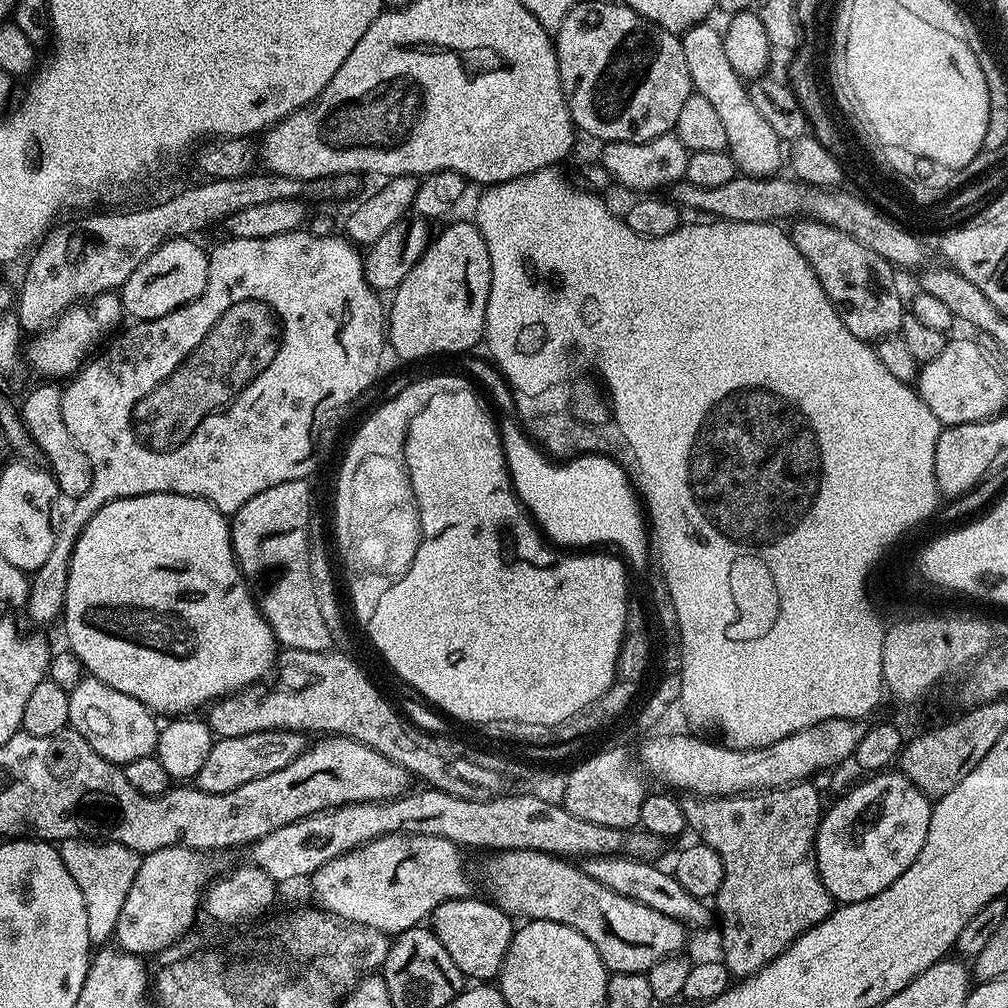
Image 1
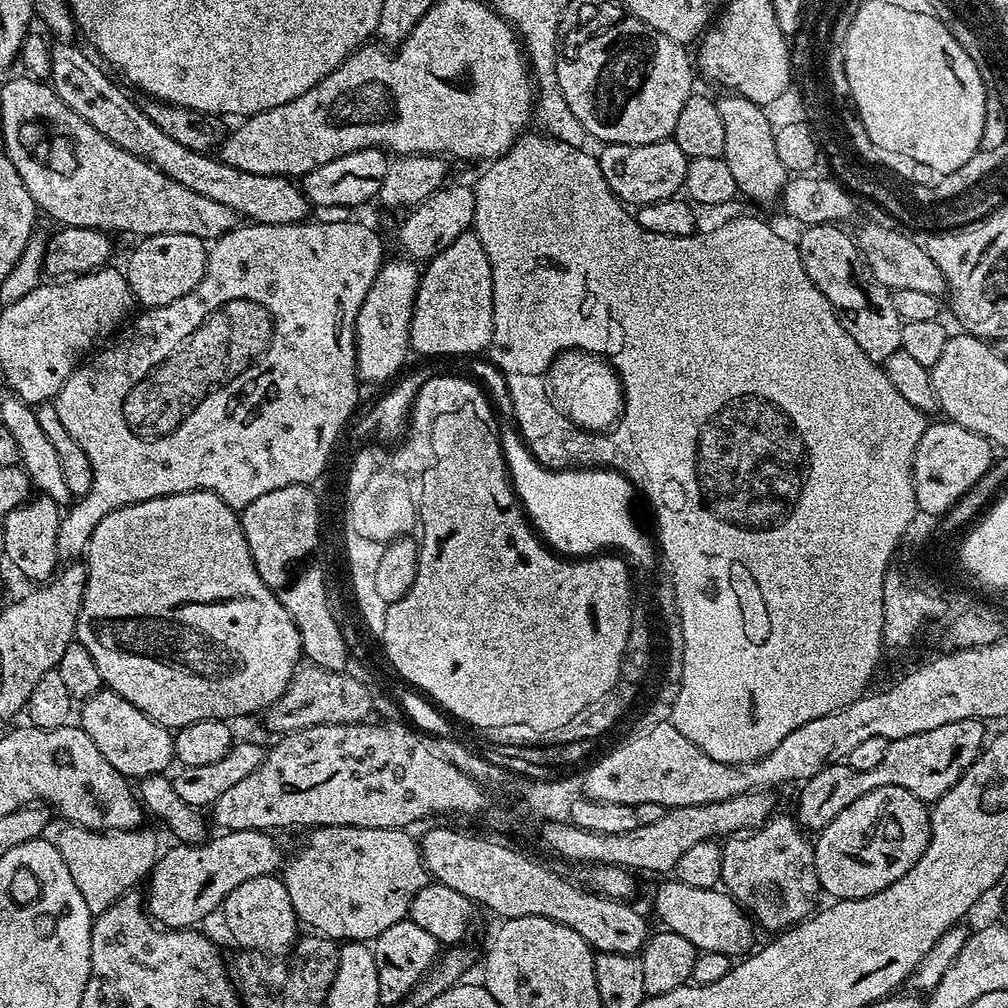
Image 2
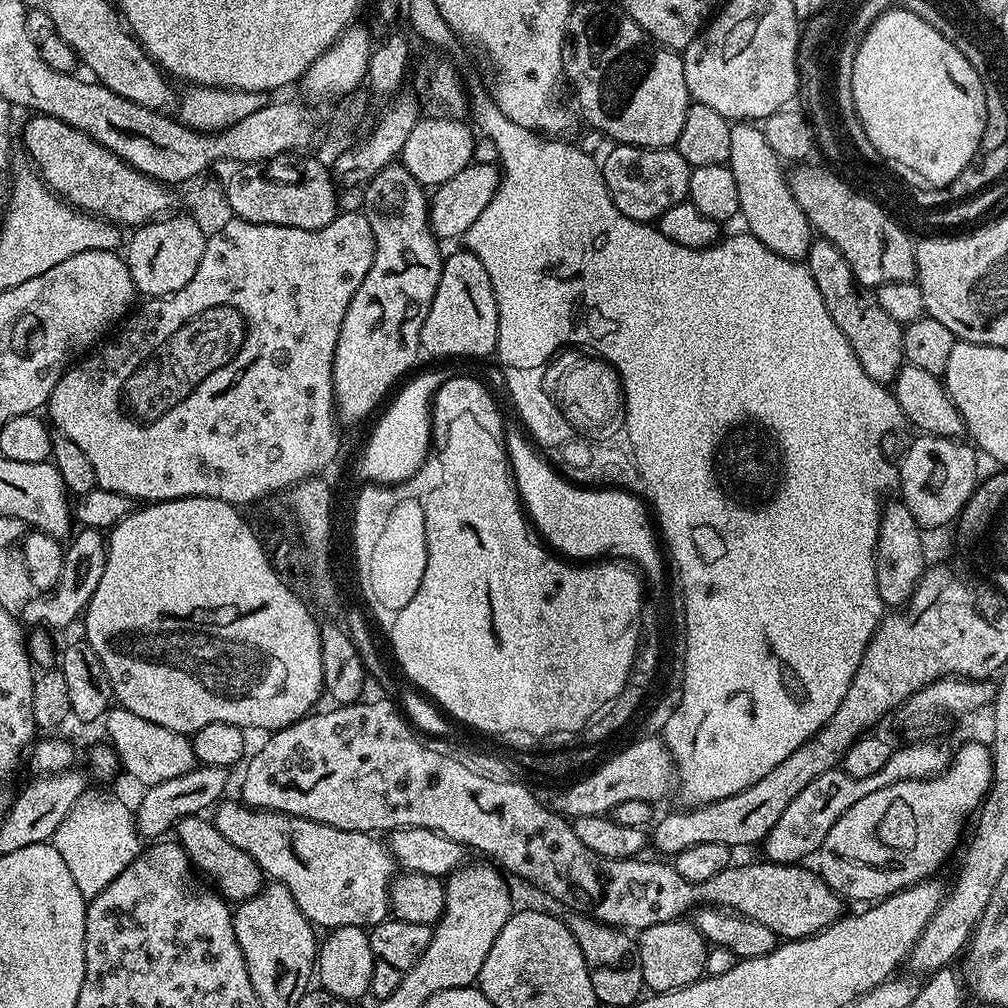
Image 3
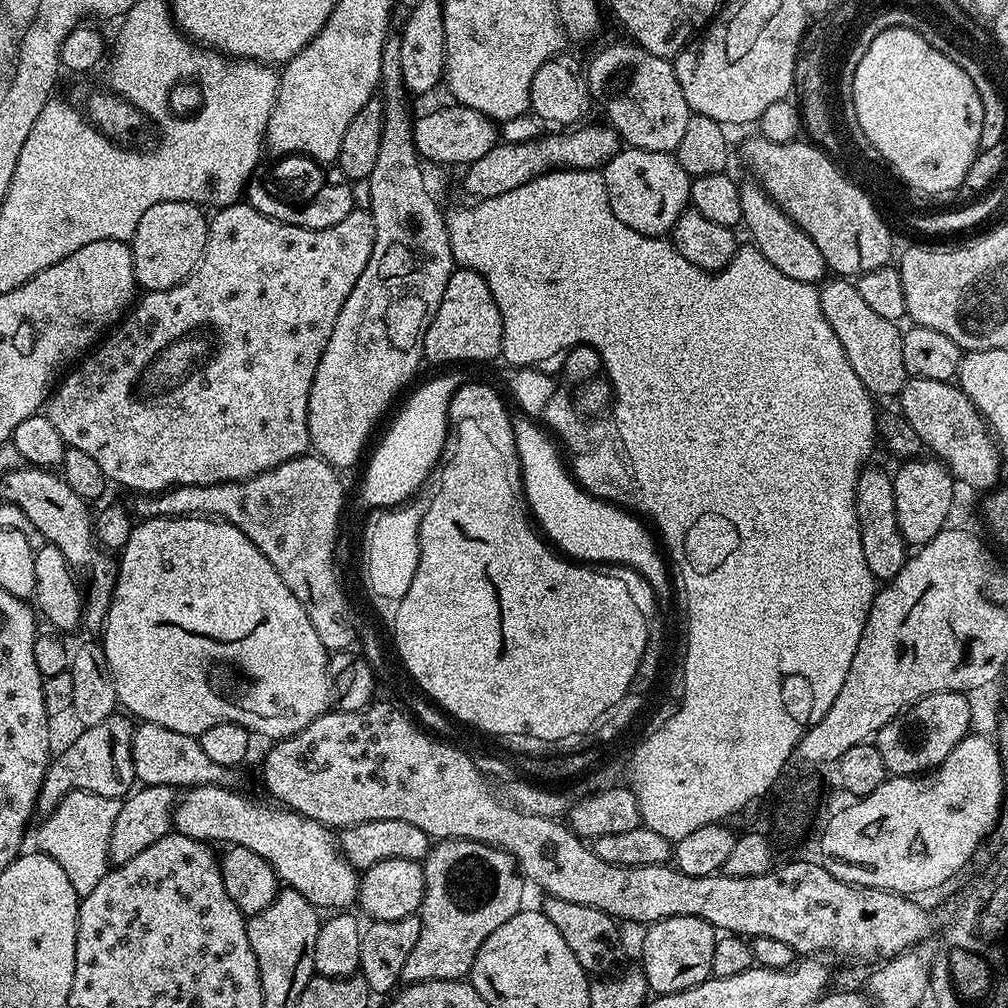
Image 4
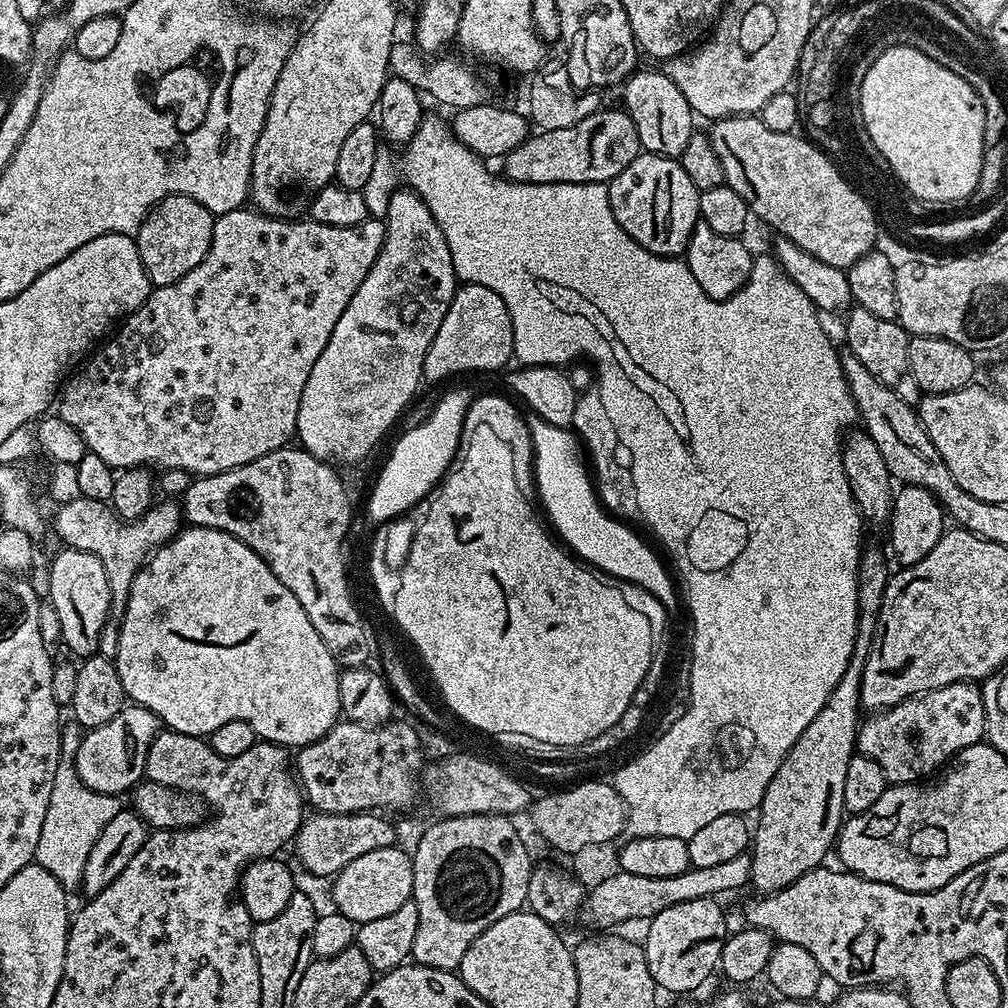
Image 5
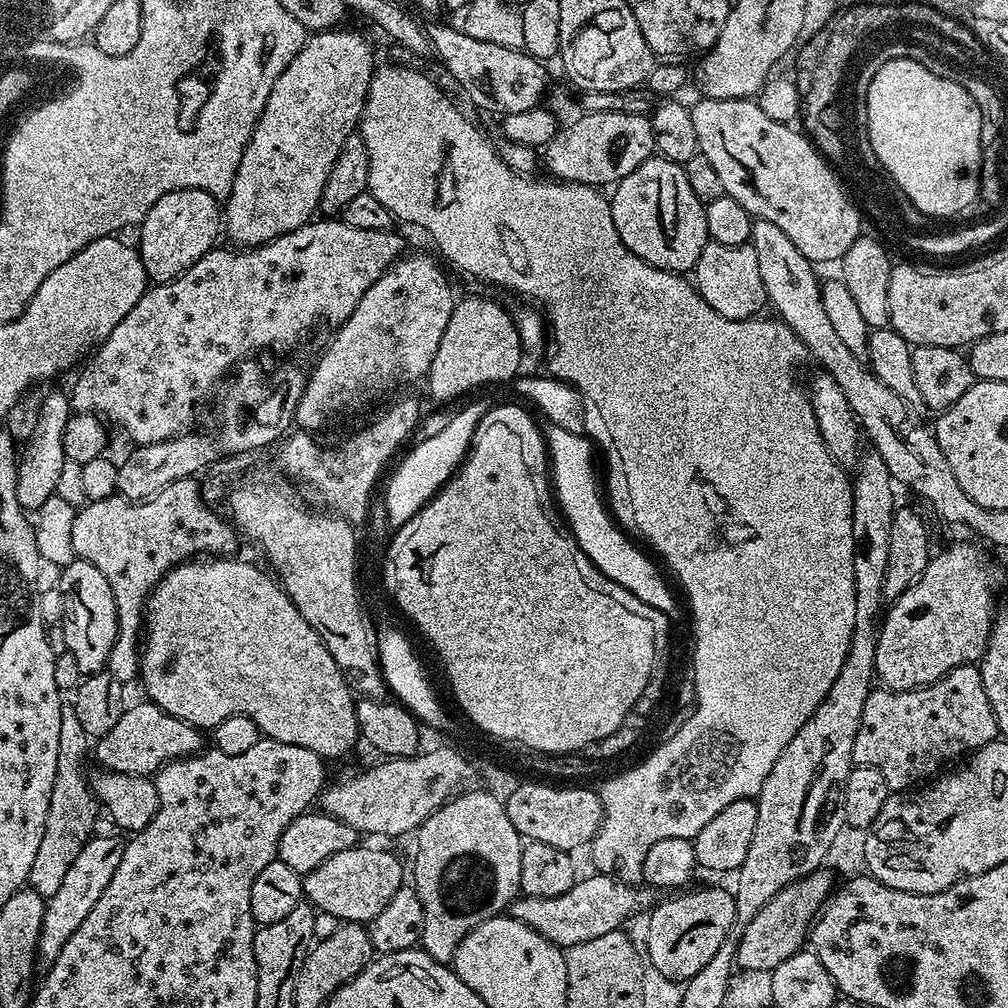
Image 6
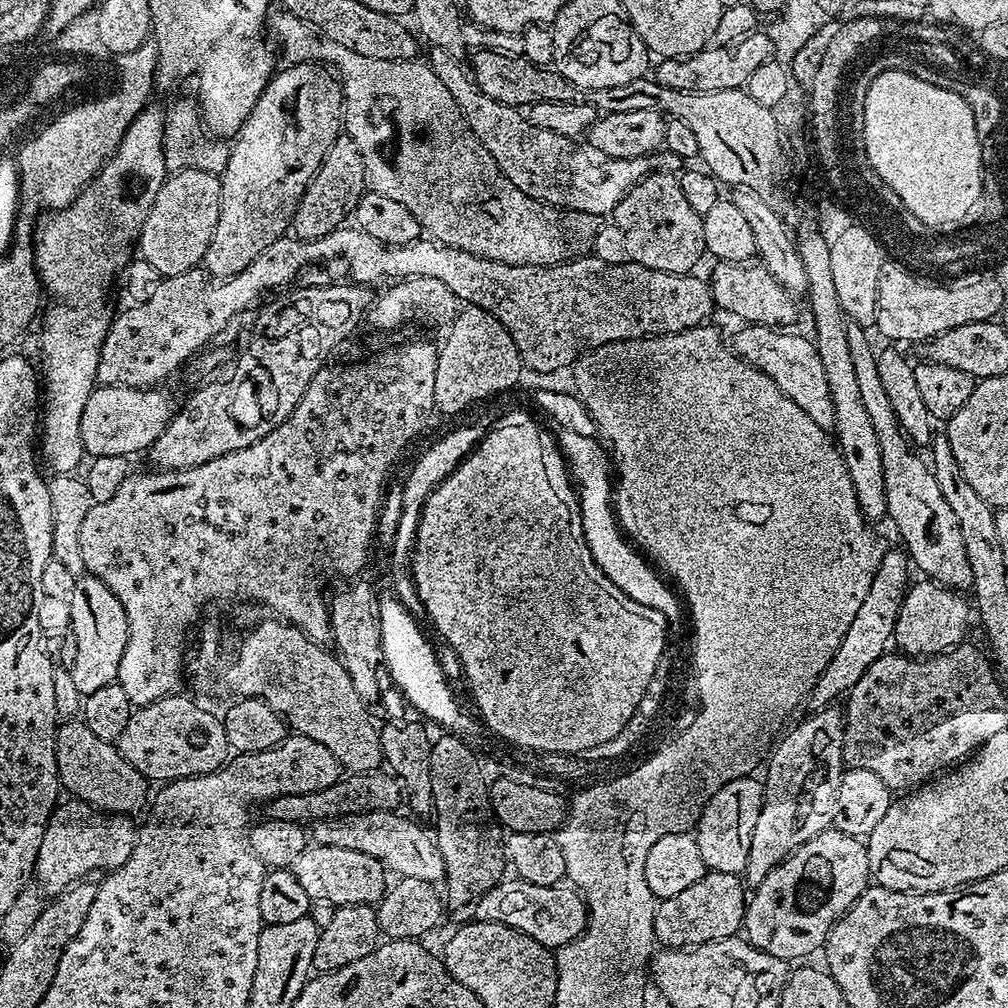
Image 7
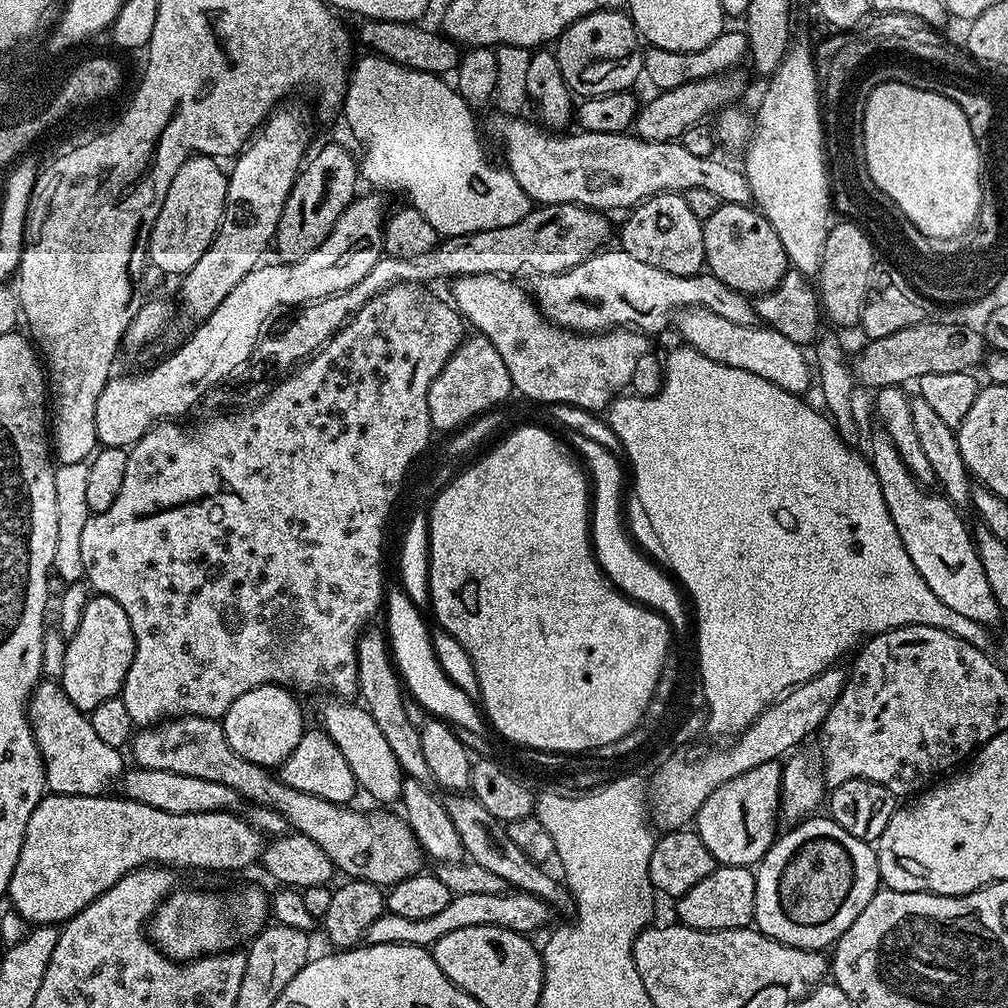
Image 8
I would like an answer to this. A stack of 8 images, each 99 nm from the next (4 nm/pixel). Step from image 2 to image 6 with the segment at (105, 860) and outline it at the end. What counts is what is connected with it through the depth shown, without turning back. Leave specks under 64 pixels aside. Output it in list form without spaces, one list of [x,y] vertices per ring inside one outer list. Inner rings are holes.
[[[61,703],[62,727],[58,730],[58,770],[54,778],[54,790],[50,794],[50,810],[46,814],[46,826],[42,834],[42,843],[38,846],[38,855],[34,866],[30,866],[27,887],[45,898],[58,894],[70,862],[78,858],[82,846],[93,835],[96,824],[98,801],[92,793],[92,785],[84,780],[84,755],[89,755],[90,738],[78,722],[75,703]]]

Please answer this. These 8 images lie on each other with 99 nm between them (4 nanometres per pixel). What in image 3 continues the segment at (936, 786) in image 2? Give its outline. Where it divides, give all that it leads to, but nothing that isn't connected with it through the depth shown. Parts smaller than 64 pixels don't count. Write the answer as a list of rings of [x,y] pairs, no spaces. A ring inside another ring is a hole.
[[[924,740],[921,744],[908,744],[905,748],[897,747],[890,754],[890,762],[878,774],[870,774],[870,778],[853,778],[839,767],[831,768],[826,774],[818,774],[810,786],[806,786],[786,806],[782,818],[774,822],[770,834],[762,842],[763,859],[774,864],[800,864],[808,855],[819,853],[822,842],[826,842],[826,834],[854,806],[854,802],[862,802],[866,794],[874,794],[874,790],[882,790],[891,784],[907,780],[931,780],[939,776],[950,763],[950,748],[944,744],[935,744],[932,740]]]

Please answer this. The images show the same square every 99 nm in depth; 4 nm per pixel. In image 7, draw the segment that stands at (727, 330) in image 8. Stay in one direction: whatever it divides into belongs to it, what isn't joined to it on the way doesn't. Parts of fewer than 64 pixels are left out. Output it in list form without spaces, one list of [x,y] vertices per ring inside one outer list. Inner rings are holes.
[[[744,324],[741,332],[733,340],[730,347],[740,359],[750,366],[762,370],[762,374],[770,377],[796,403],[800,411],[810,414],[822,430],[831,433],[835,429],[834,398],[830,398],[830,385],[826,378],[826,370],[822,367],[822,358],[816,349],[815,339],[799,336],[796,330],[767,328],[761,324]]]

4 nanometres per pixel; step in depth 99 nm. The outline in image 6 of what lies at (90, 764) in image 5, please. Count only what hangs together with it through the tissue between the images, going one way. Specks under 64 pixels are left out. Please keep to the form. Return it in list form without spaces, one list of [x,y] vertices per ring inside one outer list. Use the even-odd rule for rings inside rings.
[[[143,702],[125,707],[122,718],[118,718],[118,726],[113,726],[110,734],[99,737],[94,744],[94,756],[101,769],[122,774],[151,777],[160,771],[160,767],[171,760],[183,760],[186,756],[194,756],[205,747],[205,733],[192,724],[182,722],[182,718],[174,718],[174,714],[166,714],[158,705]]]

